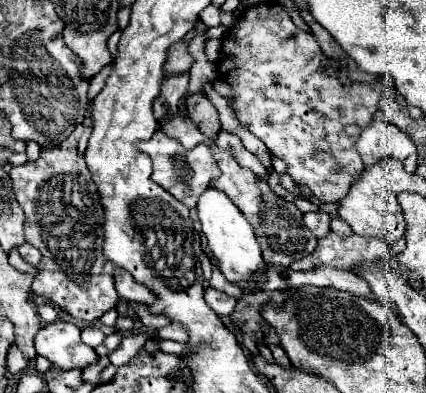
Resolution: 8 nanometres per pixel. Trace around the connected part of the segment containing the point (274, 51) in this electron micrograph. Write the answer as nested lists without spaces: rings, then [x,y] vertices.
[[[268,2],[248,8],[240,14],[238,28],[222,36],[222,54],[216,68],[220,78],[234,88],[230,104],[238,120],[288,164],[288,174],[296,184],[306,184],[322,202],[338,202],[348,194],[350,182],[364,168],[356,140],[380,108],[382,82],[352,82],[354,92],[348,92],[314,34],[298,28],[284,6]]]

